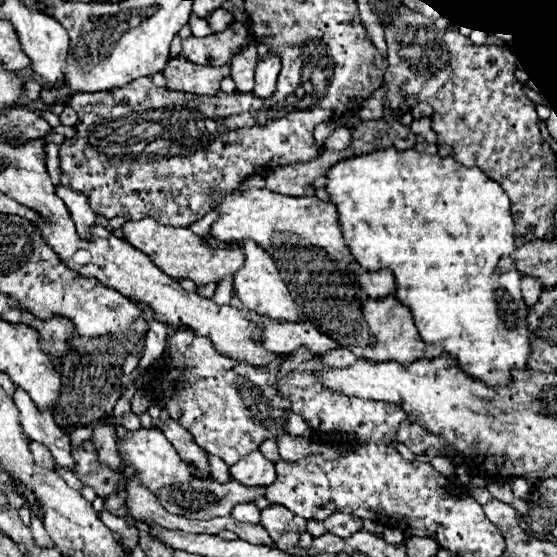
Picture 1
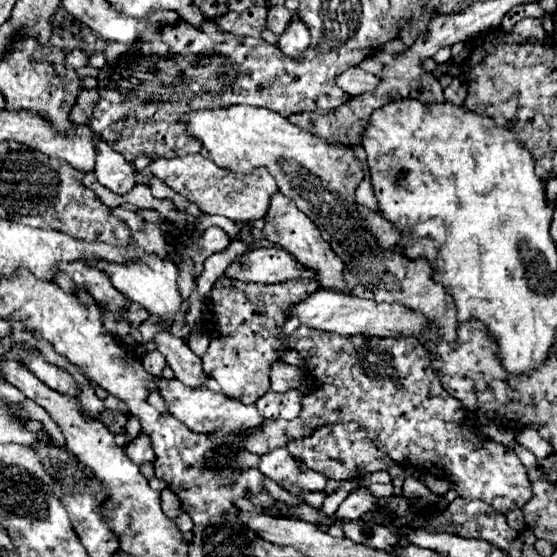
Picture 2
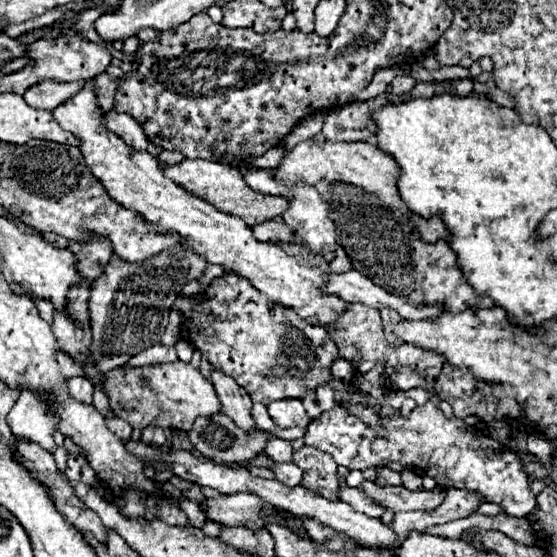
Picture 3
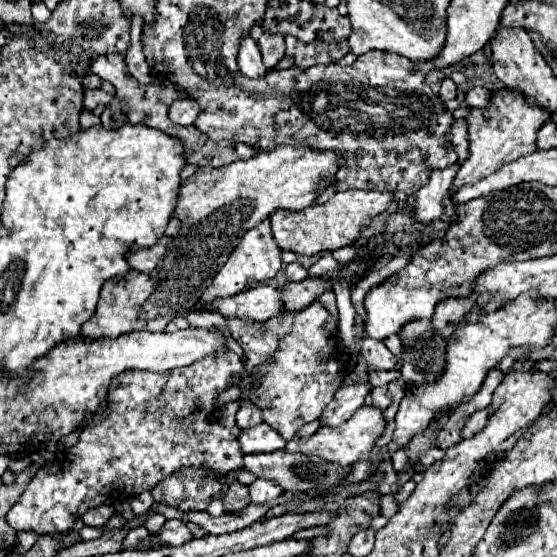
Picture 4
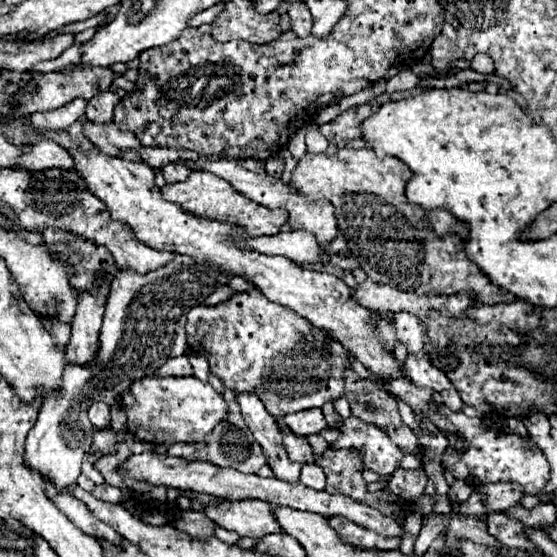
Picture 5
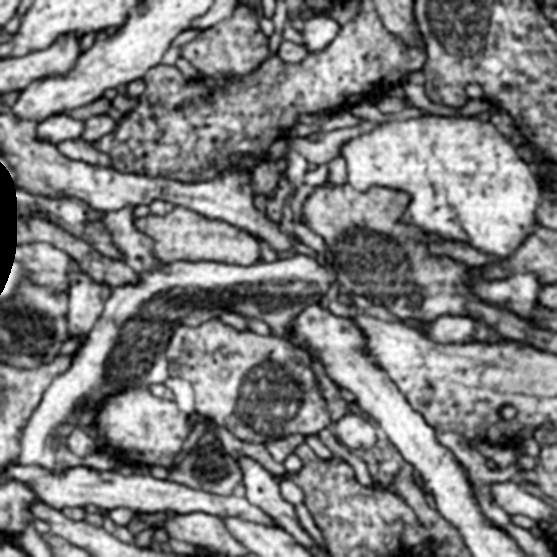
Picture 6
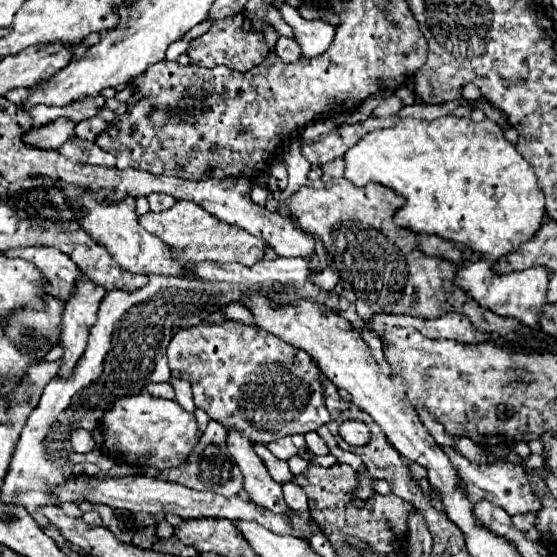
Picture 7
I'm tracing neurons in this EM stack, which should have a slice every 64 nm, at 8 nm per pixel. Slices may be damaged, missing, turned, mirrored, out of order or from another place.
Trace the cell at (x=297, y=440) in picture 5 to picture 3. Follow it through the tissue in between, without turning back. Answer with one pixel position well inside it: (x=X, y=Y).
(x=279, y=450)

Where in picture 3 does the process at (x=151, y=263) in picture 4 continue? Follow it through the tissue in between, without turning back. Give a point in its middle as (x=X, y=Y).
(x=434, y=229)

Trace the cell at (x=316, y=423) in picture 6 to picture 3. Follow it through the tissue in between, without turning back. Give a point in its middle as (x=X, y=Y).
(x=275, y=356)

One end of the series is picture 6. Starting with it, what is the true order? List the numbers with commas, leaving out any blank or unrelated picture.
6, 7, 5, 3, 1, 4, 2

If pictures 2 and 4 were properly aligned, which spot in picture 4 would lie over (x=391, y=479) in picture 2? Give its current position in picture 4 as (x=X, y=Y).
(x=144, y=507)

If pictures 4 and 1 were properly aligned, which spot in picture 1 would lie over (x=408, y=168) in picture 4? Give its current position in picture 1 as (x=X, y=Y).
(x=108, y=194)

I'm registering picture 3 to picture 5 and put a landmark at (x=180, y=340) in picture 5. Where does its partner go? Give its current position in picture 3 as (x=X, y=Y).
(x=166, y=325)

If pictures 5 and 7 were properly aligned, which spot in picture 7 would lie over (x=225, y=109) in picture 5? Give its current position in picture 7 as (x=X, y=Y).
(x=209, y=134)

